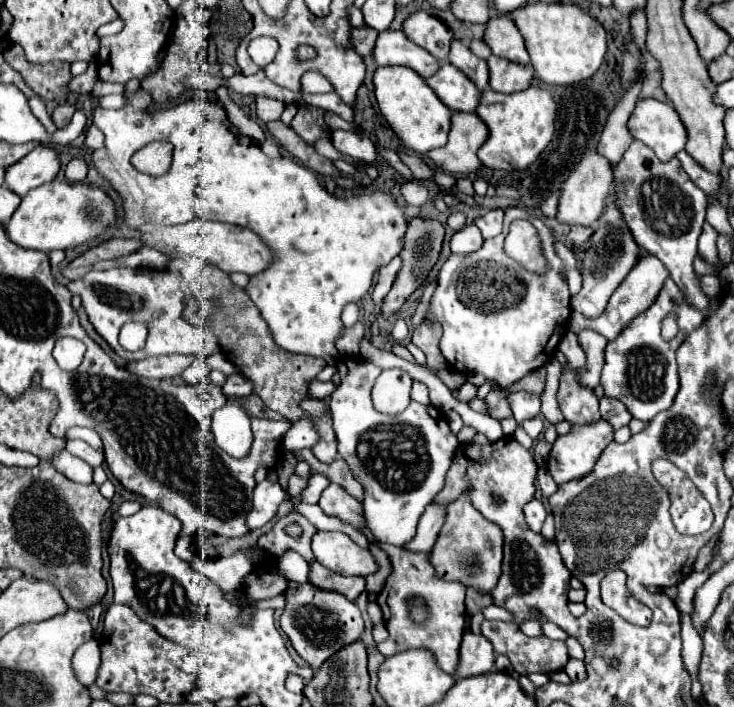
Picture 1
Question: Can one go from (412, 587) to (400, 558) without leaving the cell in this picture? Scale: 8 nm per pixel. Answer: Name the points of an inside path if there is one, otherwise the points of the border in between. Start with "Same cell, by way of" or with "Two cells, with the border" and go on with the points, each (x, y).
Same cell, by way of (399, 573)

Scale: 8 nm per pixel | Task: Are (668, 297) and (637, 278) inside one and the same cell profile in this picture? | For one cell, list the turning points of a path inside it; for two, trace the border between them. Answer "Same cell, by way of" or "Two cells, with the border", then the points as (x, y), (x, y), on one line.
Two cells, with the border (621, 332), (621, 330), (625, 329), (625, 326), (628, 326), (633, 321), (633, 318), (644, 312), (655, 301), (665, 280), (670, 277)

